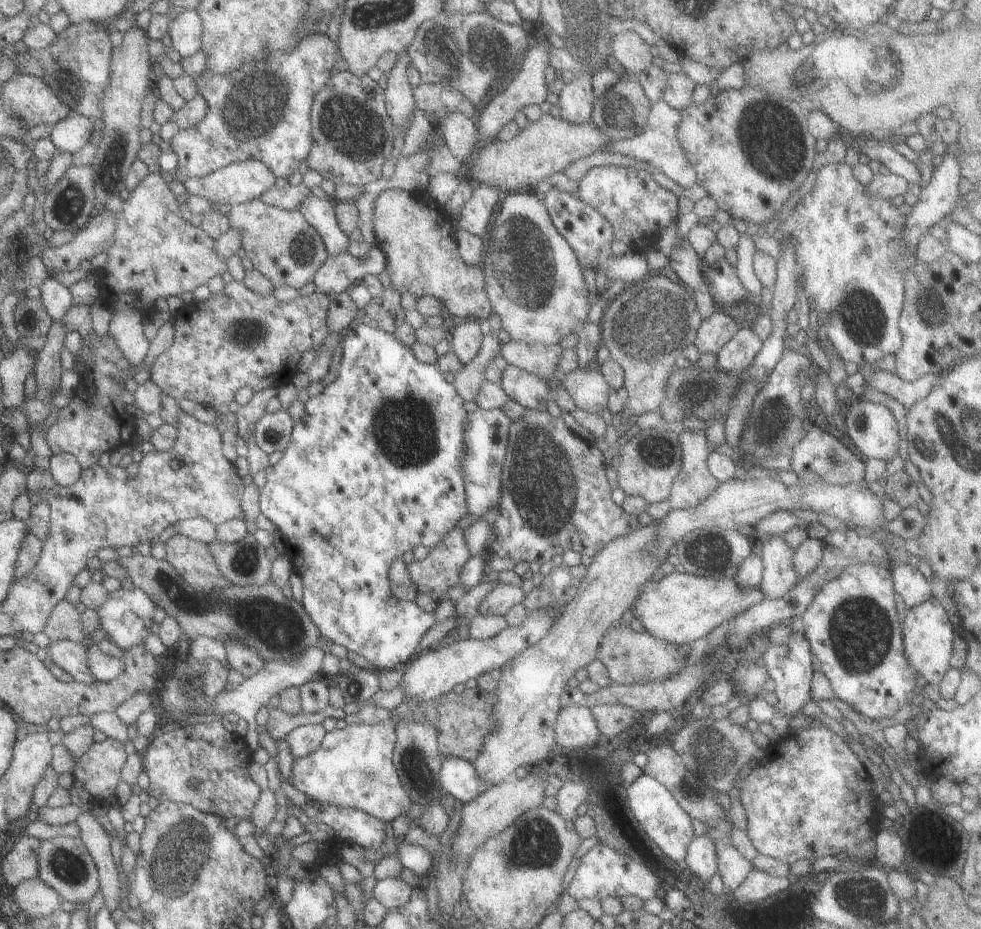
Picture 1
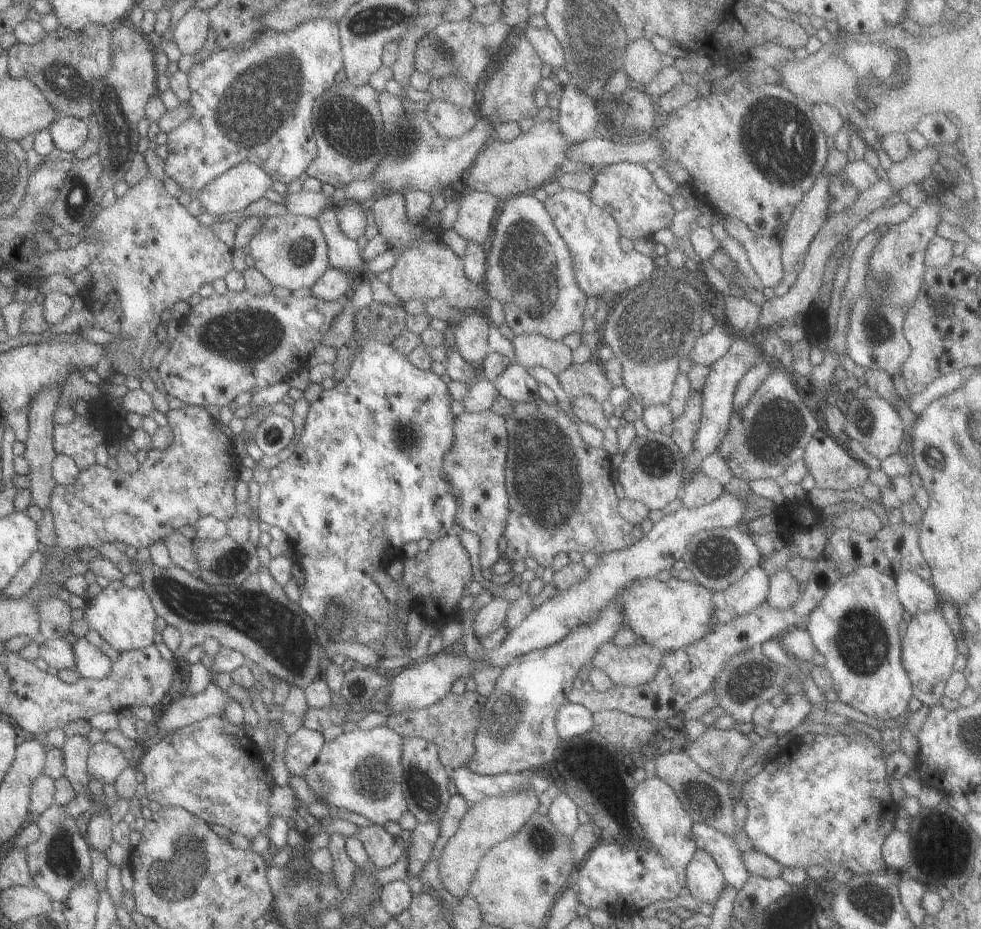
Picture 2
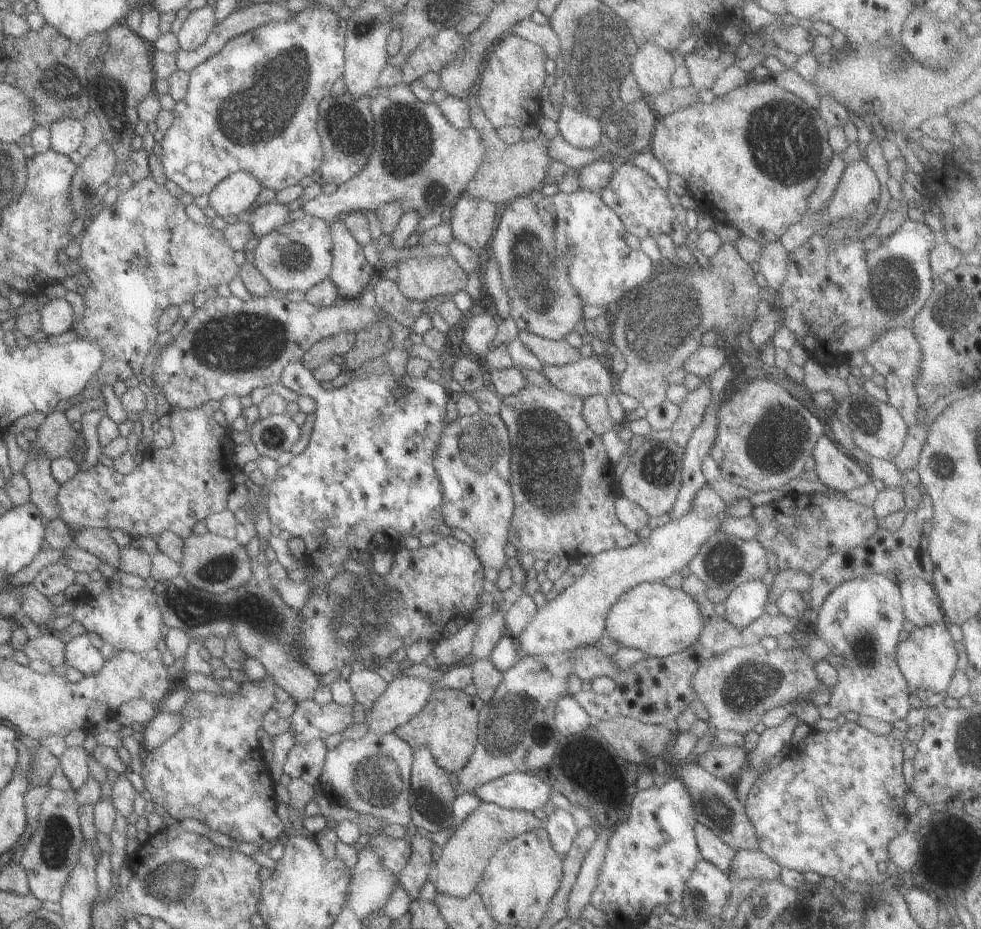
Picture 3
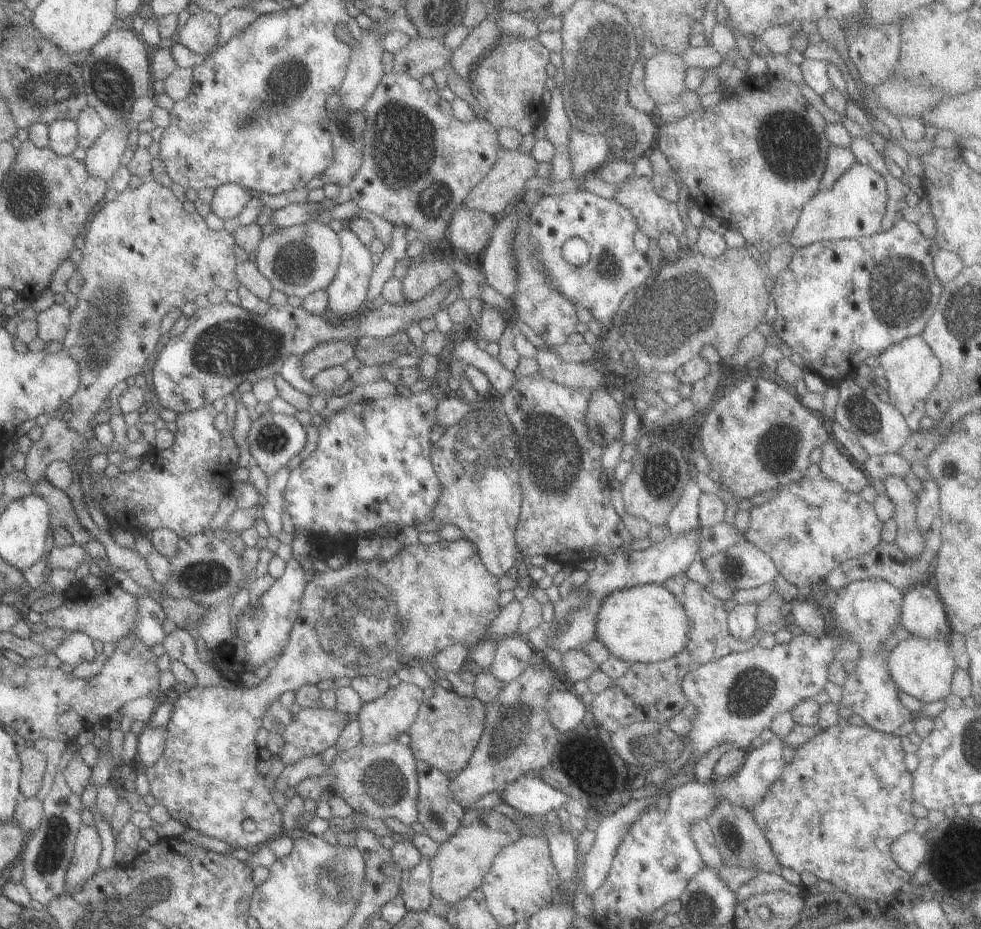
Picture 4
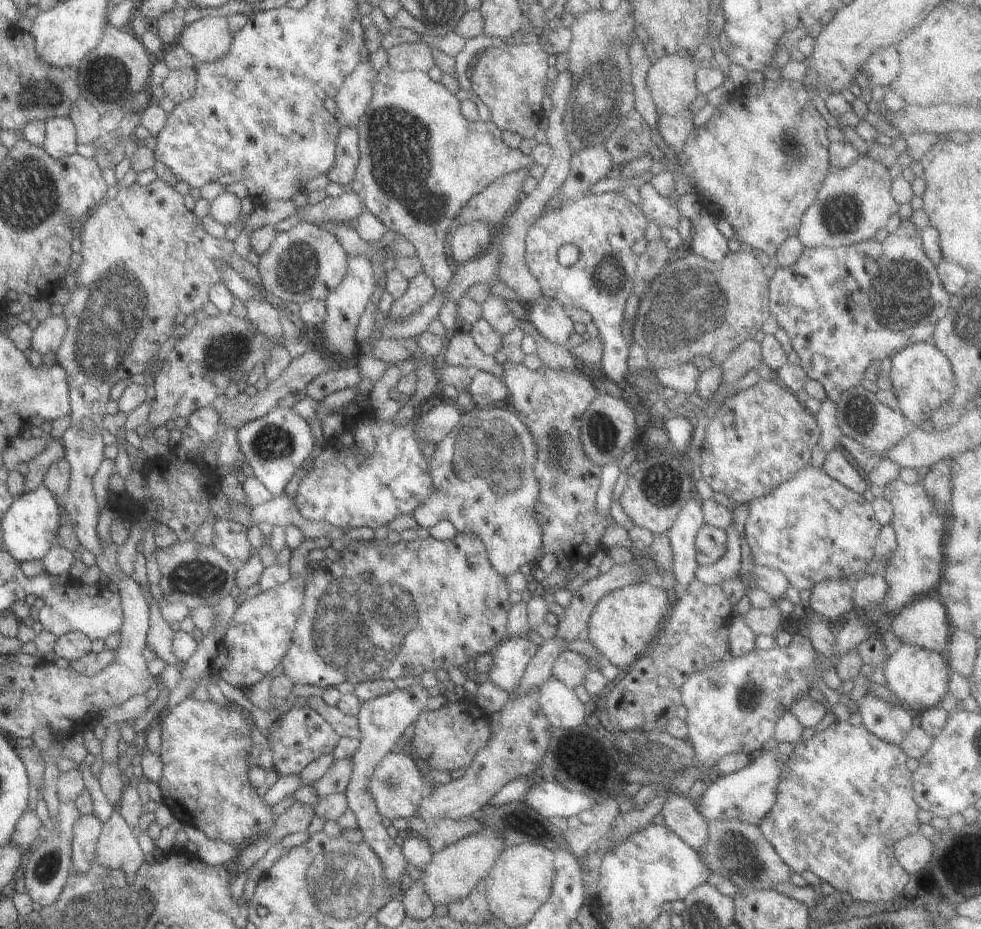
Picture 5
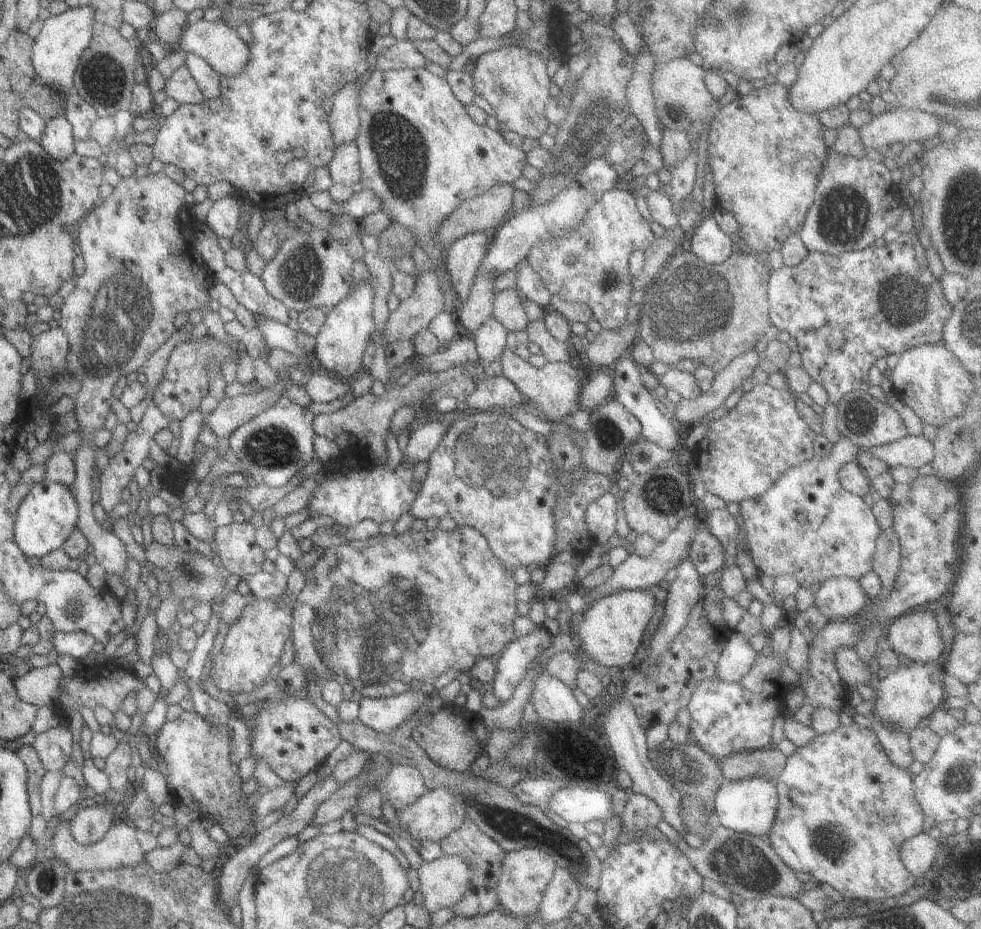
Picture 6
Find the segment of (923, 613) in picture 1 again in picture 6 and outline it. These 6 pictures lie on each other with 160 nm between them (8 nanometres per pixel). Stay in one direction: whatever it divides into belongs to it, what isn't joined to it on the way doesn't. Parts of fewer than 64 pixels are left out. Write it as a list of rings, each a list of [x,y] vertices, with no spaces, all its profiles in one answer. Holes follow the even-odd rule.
[[[911,660],[908,666],[897,666],[893,672],[877,680],[878,686],[875,706],[872,716],[879,718],[879,722],[895,724],[907,732],[918,727],[917,722],[925,718],[940,706],[944,706],[944,693],[942,690],[942,670],[934,666],[931,660],[918,662]]]

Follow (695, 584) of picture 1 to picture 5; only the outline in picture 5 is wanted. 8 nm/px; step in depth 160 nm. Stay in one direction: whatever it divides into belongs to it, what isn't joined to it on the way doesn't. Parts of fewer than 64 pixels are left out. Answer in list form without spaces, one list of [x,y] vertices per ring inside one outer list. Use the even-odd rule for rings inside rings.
[[[647,582],[617,588],[597,602],[583,636],[595,646],[603,661],[626,669],[639,654],[644,655],[653,647],[652,640],[657,640],[653,637],[659,638],[662,631],[660,620],[671,604],[669,596],[663,588],[656,588]]]

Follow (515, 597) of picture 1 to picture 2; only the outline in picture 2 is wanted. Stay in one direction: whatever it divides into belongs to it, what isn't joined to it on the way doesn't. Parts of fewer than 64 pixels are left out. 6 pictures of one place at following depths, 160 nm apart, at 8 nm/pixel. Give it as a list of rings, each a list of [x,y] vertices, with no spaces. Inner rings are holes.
[[[492,597],[491,602],[482,606],[477,614],[474,614],[471,622],[471,630],[476,638],[482,639],[488,634],[494,633],[504,624],[509,601],[503,597]]]

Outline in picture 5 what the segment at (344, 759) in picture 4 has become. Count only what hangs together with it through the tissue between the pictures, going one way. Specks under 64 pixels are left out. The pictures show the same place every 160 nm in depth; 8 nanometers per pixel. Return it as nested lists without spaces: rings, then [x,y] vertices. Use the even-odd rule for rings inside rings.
[[[399,750],[387,752],[375,766],[367,782],[367,792],[373,800],[375,810],[387,819],[413,817],[421,798],[429,794],[429,788],[425,778],[419,772],[416,762],[410,755],[403,754]]]

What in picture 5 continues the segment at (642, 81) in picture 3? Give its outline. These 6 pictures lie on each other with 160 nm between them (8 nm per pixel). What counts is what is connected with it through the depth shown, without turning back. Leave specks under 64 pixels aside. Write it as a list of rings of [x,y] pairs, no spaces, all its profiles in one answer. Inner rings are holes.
[[[666,55],[649,66],[645,86],[658,115],[669,117],[685,112],[698,96],[694,73],[699,68],[692,58]]]

